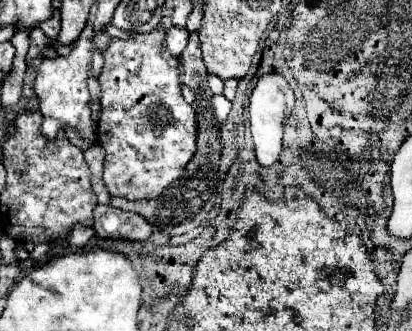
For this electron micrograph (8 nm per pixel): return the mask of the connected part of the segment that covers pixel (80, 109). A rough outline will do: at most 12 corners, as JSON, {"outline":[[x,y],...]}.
{"outline":[[92,18],[68,56],[44,58],[34,90],[42,132],[96,136],[88,74]]}

